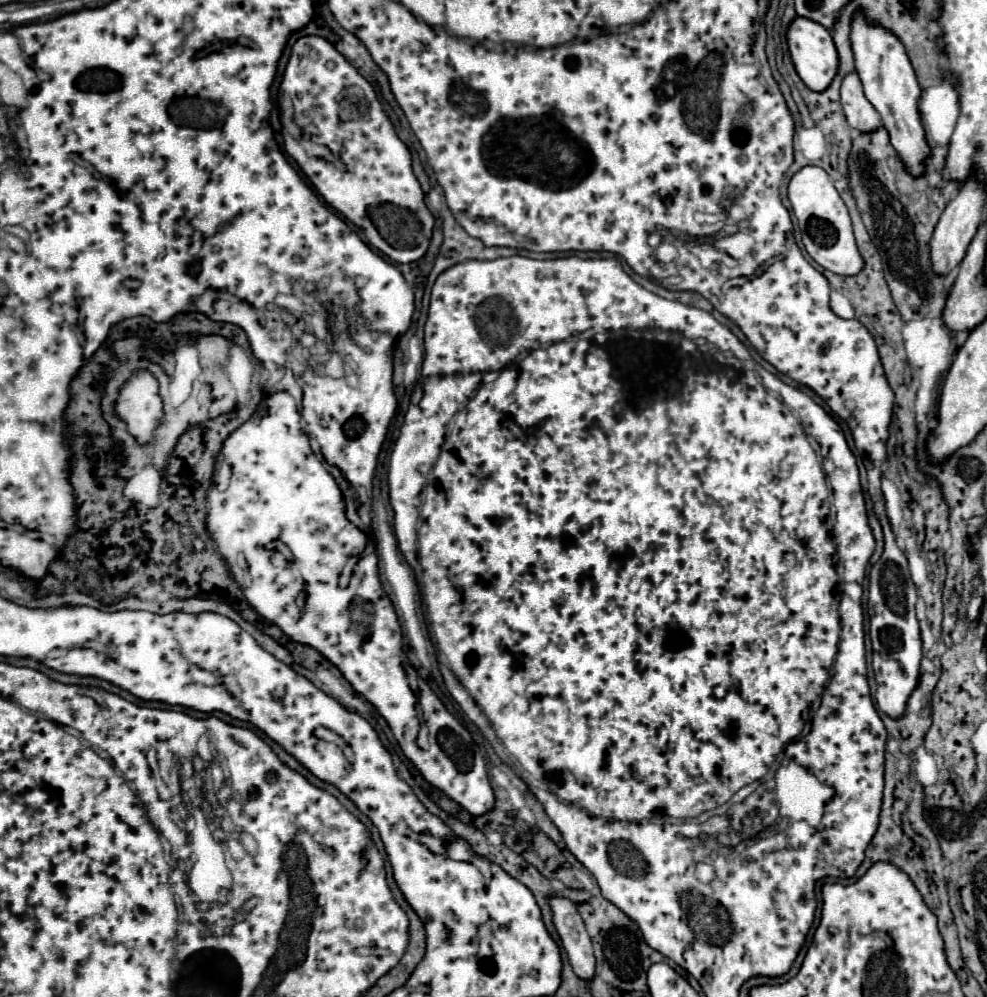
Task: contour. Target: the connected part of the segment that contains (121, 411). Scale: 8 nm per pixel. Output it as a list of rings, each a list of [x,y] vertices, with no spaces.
[[[137,370],[119,390],[119,398],[115,402],[115,414],[127,424],[127,432],[137,440],[137,444],[149,444],[153,438],[153,430],[161,424],[163,416],[163,400],[159,396],[159,382],[149,370]]]

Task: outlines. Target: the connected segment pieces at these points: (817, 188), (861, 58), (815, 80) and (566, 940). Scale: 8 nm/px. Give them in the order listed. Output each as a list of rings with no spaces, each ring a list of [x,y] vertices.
[[[805,166],[801,168],[789,182],[789,200],[793,212],[799,222],[799,230],[803,234],[803,244],[809,256],[823,268],[839,274],[839,276],[853,276],[859,274],[865,266],[853,236],[851,218],[847,212],[845,202],[841,200],[839,192],[835,190],[829,174],[819,166]]]
[[[861,12],[855,14],[851,26],[851,42],[855,54],[855,70],[863,82],[863,90],[867,100],[879,112],[885,130],[889,132],[891,146],[895,148],[897,156],[901,158],[905,170],[915,178],[925,174],[925,160],[931,156],[931,148],[925,140],[925,130],[919,116],[919,96],[921,88],[917,84],[915,72],[907,58],[907,52],[899,38],[887,32],[881,26],[873,26],[865,20]]]
[[[795,18],[789,26],[787,40],[789,40],[791,60],[797,68],[797,74],[801,76],[801,80],[813,92],[823,92],[829,86],[829,82],[833,82],[833,78],[837,74],[837,66],[839,66],[837,48],[835,48],[835,42],[831,38],[831,32],[827,28],[823,28],[821,24],[809,20],[809,18]]]
[[[547,898],[553,912],[553,924],[561,938],[561,944],[569,956],[575,974],[583,980],[591,980],[595,974],[595,956],[585,924],[577,912],[577,906],[569,898]]]

